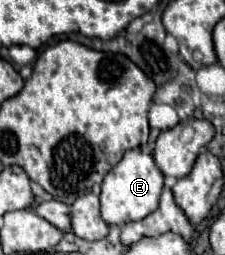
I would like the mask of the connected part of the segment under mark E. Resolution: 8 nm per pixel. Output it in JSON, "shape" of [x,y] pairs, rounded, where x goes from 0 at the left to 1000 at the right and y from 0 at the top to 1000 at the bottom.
{"shape":[[[569,588],[551,620],[471,682],[453,714],[453,761],[444,761],[444,800],[453,800],[453,855],[480,878],[542,886],[578,863],[631,863],[684,816],[702,816],[702,784],[729,737],[729,682],[693,651],[684,620],[667,604],[640,604],[631,588]]]}

